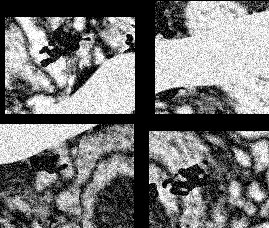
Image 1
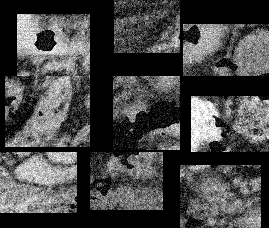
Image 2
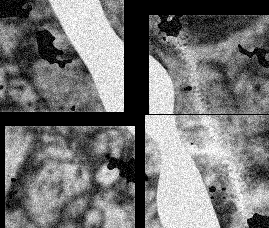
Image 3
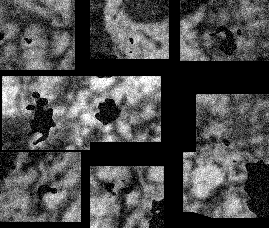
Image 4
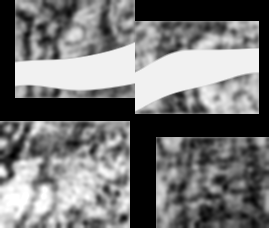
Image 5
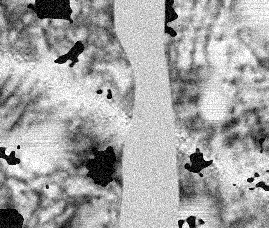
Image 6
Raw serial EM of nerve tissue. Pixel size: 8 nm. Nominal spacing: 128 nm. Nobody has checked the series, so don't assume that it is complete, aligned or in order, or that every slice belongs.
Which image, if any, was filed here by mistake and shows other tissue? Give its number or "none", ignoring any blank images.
1

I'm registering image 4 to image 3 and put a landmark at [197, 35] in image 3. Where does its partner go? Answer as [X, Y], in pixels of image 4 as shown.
[155, 17]

